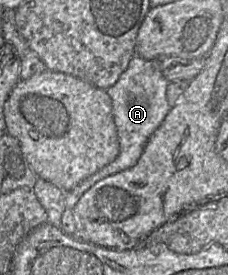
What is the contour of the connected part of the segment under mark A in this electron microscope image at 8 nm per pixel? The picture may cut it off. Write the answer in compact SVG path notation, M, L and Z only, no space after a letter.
M135 54L117 82L105 90L112 100L114 123L119 140L119 154L113 162L64 193L67 209L73 210L83 194L99 181L135 166L149 138L170 112L171 108L166 98L168 83L161 72L160 60L145 60Z

